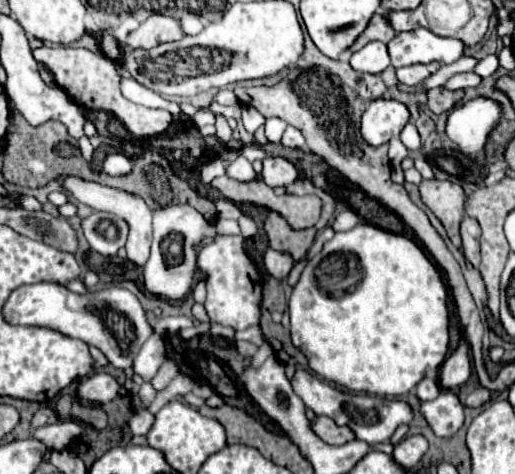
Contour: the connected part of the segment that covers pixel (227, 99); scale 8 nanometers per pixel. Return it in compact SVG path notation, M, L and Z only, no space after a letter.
M222 88L222 90L218 90L218 92L216 92L216 96L214 96L214 102L222 104L222 106L232 106L232 104L240 104L240 102L236 100L236 96L234 96L234 92L232 92L230 88Z

